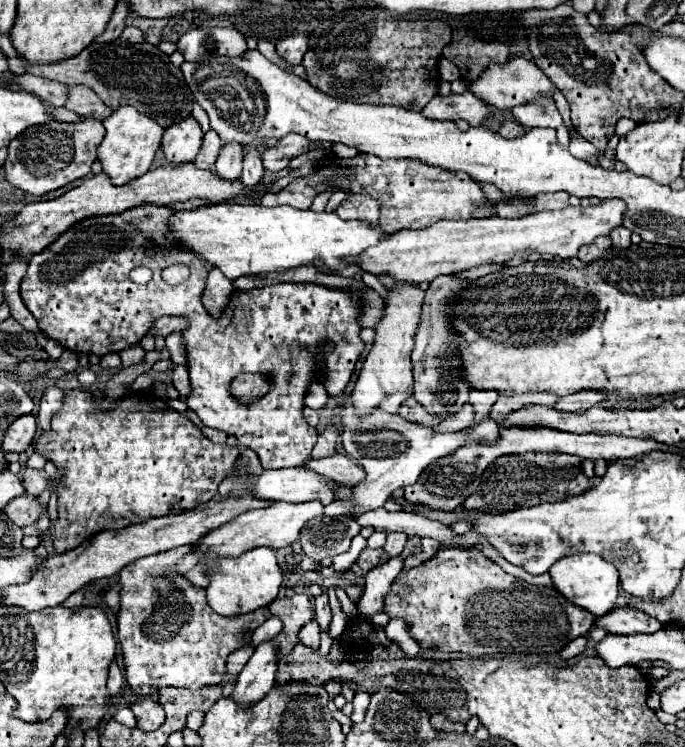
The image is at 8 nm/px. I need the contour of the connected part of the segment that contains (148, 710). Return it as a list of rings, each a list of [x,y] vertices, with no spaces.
[[[141,697],[137,699],[133,705],[131,705],[131,711],[137,719],[137,727],[141,731],[155,731],[163,725],[165,721],[165,711],[163,707],[153,701],[153,699],[147,699],[147,697]]]

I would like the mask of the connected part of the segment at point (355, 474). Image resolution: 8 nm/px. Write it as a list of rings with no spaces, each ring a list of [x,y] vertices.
[[[335,453],[325,459],[311,459],[311,469],[351,487],[359,485],[363,477],[367,477],[367,473],[363,473],[363,467],[355,465],[355,461],[351,461],[351,457],[347,457],[345,453]]]

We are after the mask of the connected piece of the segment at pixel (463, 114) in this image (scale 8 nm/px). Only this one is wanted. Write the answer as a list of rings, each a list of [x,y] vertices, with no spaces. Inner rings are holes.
[[[465,91],[461,95],[435,95],[427,107],[423,107],[423,115],[437,121],[457,121],[465,119],[471,127],[481,125],[481,121],[487,117],[487,107],[479,97],[475,97],[471,91]]]

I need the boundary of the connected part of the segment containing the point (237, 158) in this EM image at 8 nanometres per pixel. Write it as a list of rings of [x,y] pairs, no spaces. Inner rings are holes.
[[[237,141],[225,143],[219,151],[217,161],[215,161],[215,173],[223,179],[239,179],[241,161],[243,161],[241,153],[243,151],[241,151],[241,145]]]

